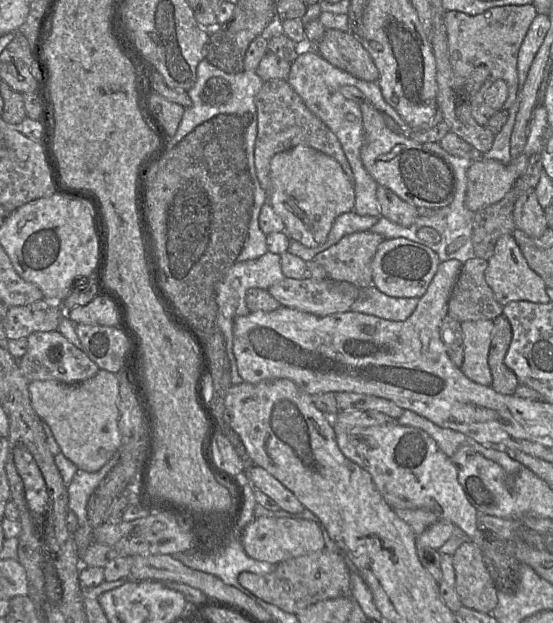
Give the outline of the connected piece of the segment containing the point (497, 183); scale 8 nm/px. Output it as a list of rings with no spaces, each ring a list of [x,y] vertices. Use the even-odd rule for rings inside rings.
[[[525,153],[507,165],[483,157],[474,160],[467,170],[465,206],[476,213],[500,201],[524,174],[529,160]]]

